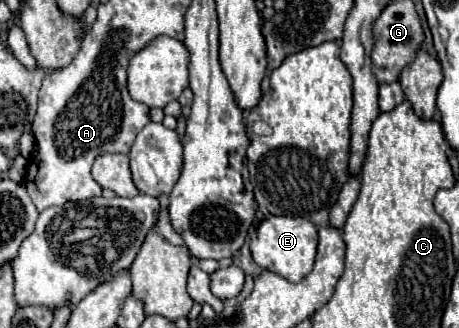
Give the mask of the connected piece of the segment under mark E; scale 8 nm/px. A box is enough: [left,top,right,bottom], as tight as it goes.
[252,216,318,282]

